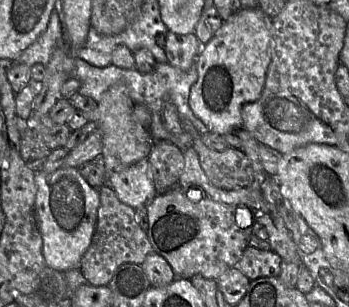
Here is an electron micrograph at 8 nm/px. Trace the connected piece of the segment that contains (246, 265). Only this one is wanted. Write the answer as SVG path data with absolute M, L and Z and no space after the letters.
M247 246L236 268L249 280L278 277L282 258L273 250L260 250Z

